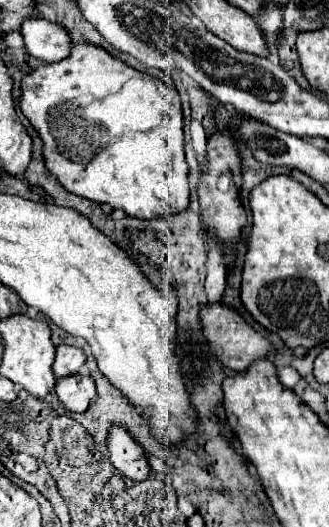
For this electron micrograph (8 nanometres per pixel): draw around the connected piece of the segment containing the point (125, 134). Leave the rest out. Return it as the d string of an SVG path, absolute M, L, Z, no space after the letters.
M26 18L20 26L20 34L30 56L50 62L24 76L20 108L40 134L46 168L60 180L60 184L76 196L122 208L134 218L154 218L184 210L188 206L190 186L188 164L184 160L184 122L176 88L166 86L160 78L130 68L110 56L102 46L84 42L72 44L70 48L68 32L50 20Z

